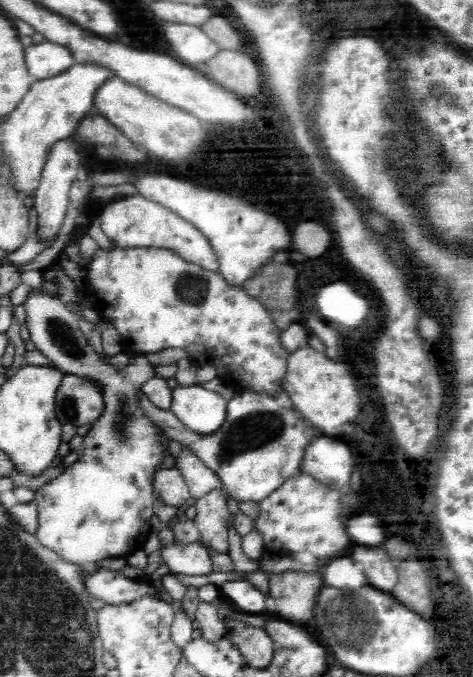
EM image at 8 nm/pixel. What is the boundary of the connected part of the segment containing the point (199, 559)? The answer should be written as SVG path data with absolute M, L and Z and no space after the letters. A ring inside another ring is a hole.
M176 541L160 548L160 554L174 575L208 576L214 572L210 553L200 543Z

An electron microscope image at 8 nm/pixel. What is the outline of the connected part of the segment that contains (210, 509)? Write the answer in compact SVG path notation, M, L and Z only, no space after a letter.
M215 489L195 502L194 524L205 546L220 554L228 553L228 524L231 514L221 490Z

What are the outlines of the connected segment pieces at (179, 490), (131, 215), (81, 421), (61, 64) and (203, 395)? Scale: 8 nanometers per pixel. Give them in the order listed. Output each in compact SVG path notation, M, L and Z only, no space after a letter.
M175 468L160 469L154 476L153 491L166 506L180 507L190 498L182 473Z
M138 194L120 197L104 204L98 212L98 216L101 228L112 246L168 248L184 260L197 264L202 269L220 273L218 259L206 236L192 223L180 218L178 214L157 202L146 200Z
M64 374L55 396L60 425L82 427L94 423L105 411L102 384L92 377Z
M44 40L25 48L25 63L34 80L46 80L64 72L73 65L73 56L67 46Z
M200 384L178 385L172 392L170 411L191 432L210 436L225 423L227 402L216 391L204 389Z

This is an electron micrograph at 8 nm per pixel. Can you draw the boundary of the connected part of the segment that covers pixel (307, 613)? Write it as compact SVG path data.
M312 572L270 573L268 576L271 611L293 624L310 624L317 596L324 587L323 575Z

